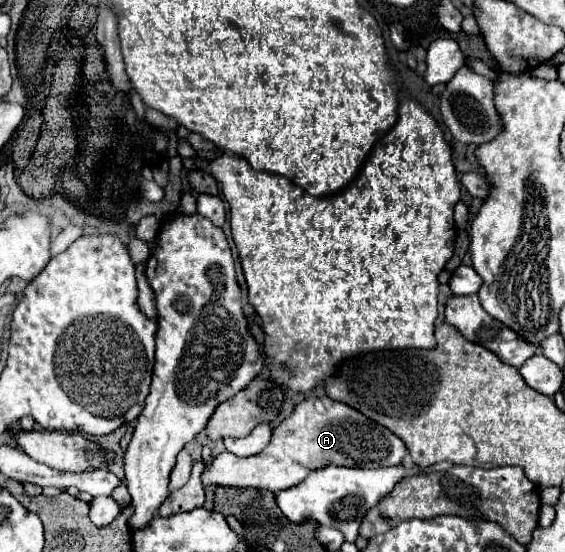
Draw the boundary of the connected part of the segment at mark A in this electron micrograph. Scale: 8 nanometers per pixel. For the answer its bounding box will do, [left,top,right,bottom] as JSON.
[202,396,404,492]

